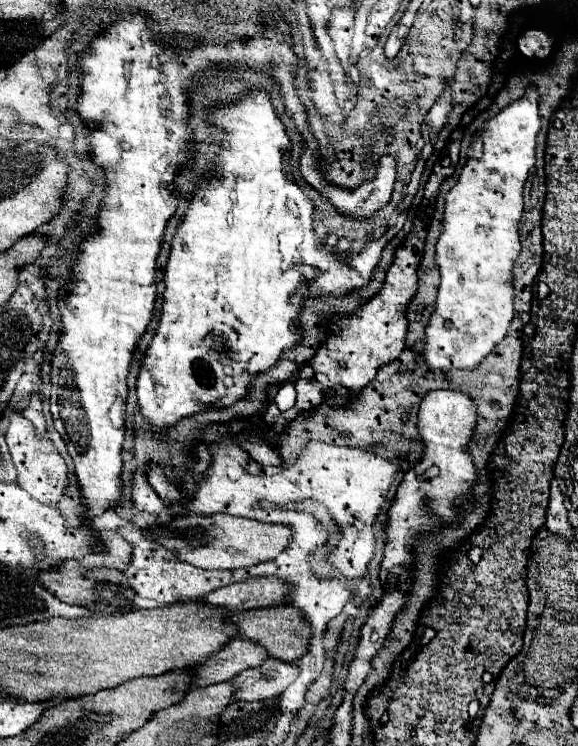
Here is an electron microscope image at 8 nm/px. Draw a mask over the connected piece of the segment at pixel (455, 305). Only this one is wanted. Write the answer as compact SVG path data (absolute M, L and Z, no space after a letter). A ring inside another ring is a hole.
M527 85L525 95L509 103L493 119L489 119L479 131L481 139L473 141L469 158L463 167L459 181L447 193L445 213L441 223L441 235L435 245L435 263L441 273L441 283L435 299L435 311L431 313L429 325L425 329L425 351L423 359L431 369L453 371L453 369L475 369L493 349L507 337L511 321L515 317L513 297L515 297L515 261L521 255L519 243L519 219L523 213L523 187L529 177L529 169L535 165L535 137L540 131L539 89L537 85ZM447 317L455 321L451 329L445 327Z

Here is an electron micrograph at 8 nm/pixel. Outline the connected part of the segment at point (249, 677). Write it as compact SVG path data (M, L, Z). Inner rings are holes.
M267 659L263 665L245 669L231 679L231 683L235 685L233 695L237 701L273 699L283 693L283 689L287 689L287 685L291 685L295 677L297 669L293 663Z

